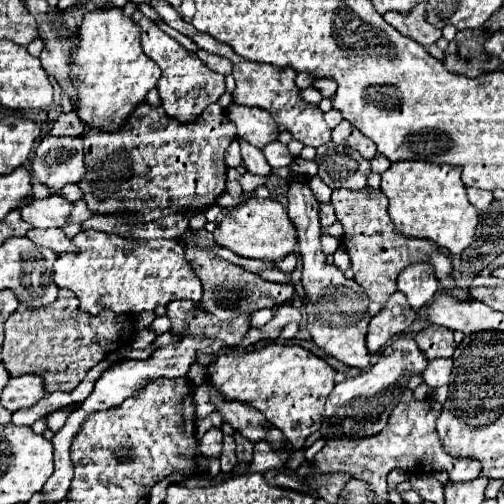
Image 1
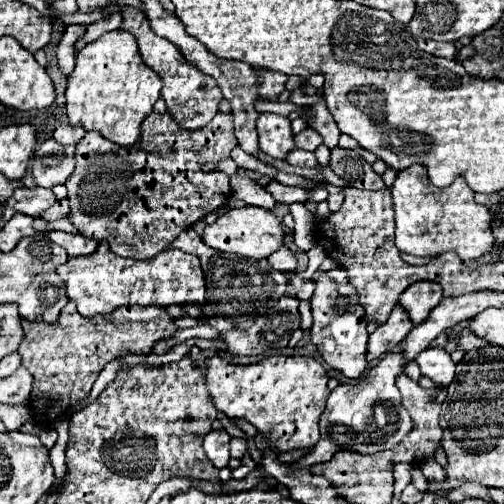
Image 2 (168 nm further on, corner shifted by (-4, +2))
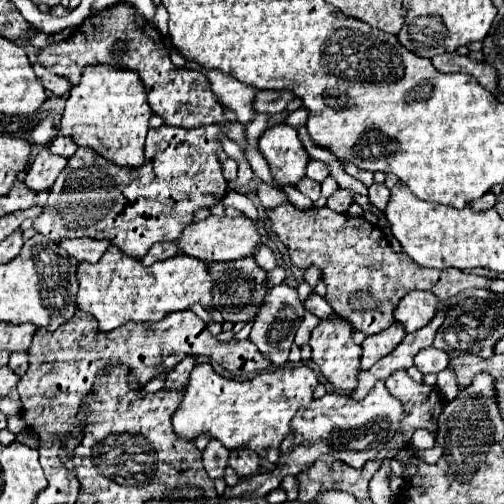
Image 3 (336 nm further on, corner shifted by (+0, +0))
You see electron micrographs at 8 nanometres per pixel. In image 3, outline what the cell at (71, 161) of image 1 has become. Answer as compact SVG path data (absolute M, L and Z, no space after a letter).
M43 147L27 171L25 185L37 193L49 191L55 179L59 177L59 173L65 169L65 165L67 165L67 159L53 155L47 147Z

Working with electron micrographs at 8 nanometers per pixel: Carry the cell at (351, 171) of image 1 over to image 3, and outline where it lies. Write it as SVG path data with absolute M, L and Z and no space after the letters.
M373 183L371 187L369 187L369 199L371 199L371 203L377 207L377 209L381 209L381 211L385 211L385 207L387 207L387 199L391 197L391 191L385 187L385 185L377 185L377 183Z

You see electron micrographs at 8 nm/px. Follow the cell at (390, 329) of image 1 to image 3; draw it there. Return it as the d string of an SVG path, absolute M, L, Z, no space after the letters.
M393 323L379 335L371 335L363 341L363 355L361 355L361 369L371 369L383 355L389 355L405 337L405 331L399 323Z

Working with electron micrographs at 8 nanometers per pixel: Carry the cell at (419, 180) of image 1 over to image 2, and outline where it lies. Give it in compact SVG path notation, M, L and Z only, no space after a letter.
M411 165L397 173L391 195L395 209L395 245L399 251L419 257L453 251L463 261L469 261L493 247L489 209L473 201L473 191L463 177L457 177L447 189L435 189L427 177L427 169Z

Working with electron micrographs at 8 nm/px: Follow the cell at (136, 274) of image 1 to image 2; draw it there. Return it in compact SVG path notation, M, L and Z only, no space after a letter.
M99 241L99 249L91 257L73 257L57 269L65 283L67 297L75 301L83 317L109 313L121 305L167 307L181 303L205 303L205 275L195 255L181 249L165 249L147 261L123 259L111 253L107 241Z

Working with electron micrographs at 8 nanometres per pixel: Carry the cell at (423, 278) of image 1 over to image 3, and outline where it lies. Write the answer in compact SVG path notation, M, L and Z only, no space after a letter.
M411 291L411 295L405 295L399 301L399 307L395 309L395 321L403 325L405 333L413 333L435 317L437 301L439 299L427 291Z

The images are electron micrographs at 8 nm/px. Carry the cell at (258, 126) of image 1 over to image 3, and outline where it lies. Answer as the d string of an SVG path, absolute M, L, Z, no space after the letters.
M275 125L271 129L267 129L261 139L259 139L259 149L263 153L263 157L267 159L269 163L269 169L271 169L271 177L275 179L275 183L279 187L285 187L285 185L291 185L295 187L303 177L305 177L305 167L307 163L311 161L309 153L305 151L301 139L297 137L297 129L295 127L289 127L289 125Z

